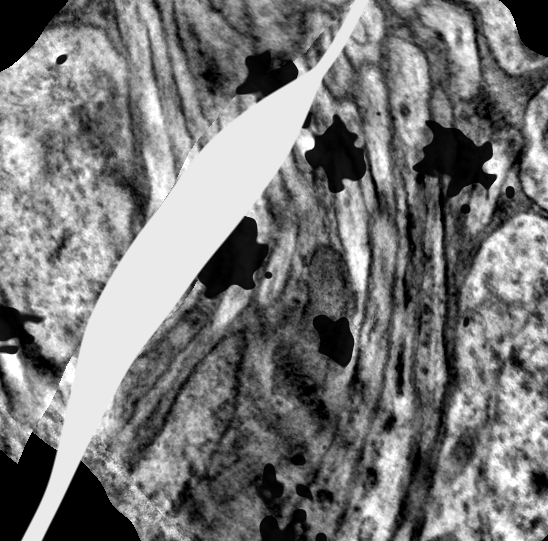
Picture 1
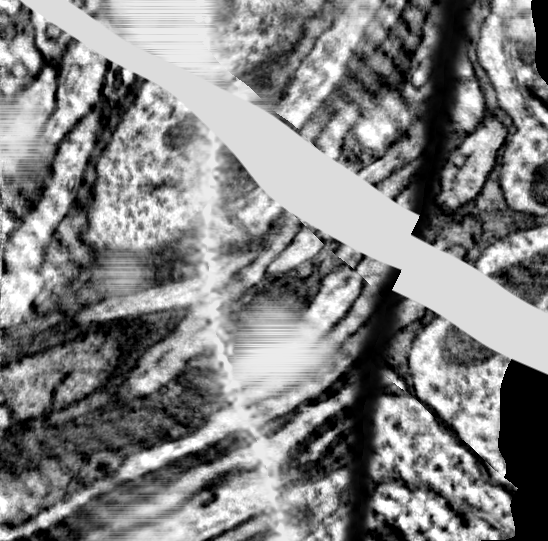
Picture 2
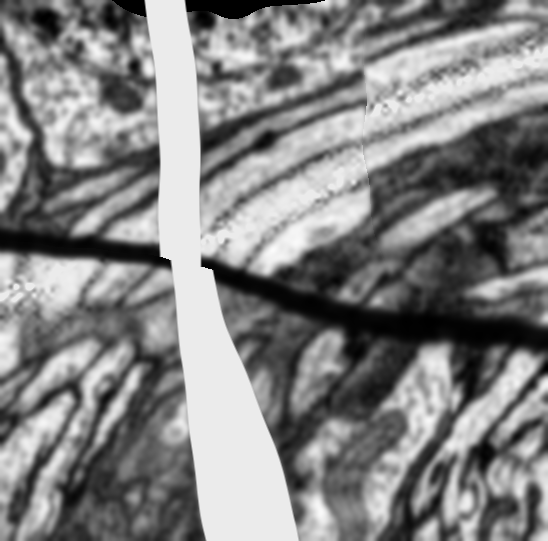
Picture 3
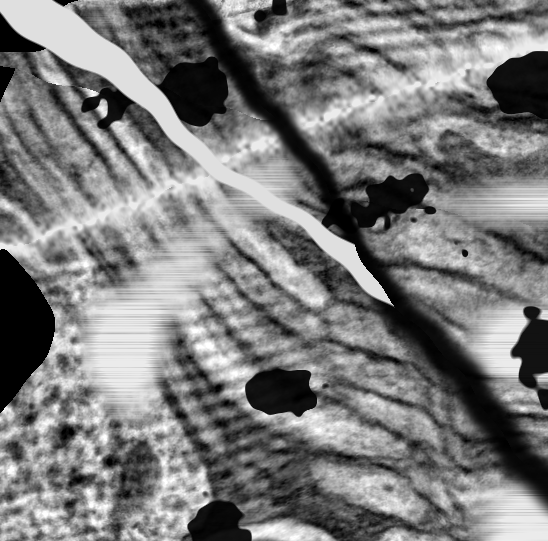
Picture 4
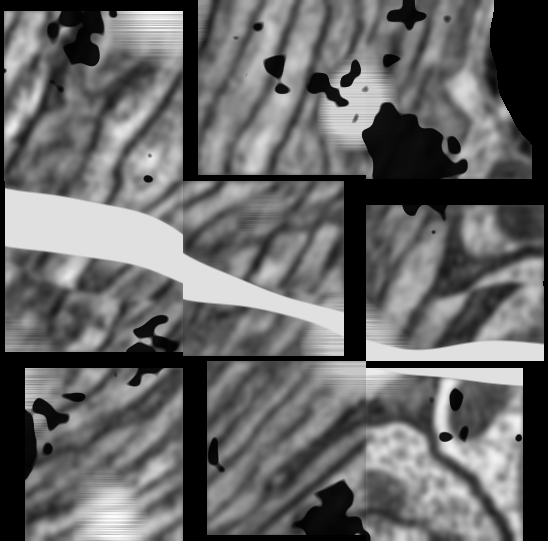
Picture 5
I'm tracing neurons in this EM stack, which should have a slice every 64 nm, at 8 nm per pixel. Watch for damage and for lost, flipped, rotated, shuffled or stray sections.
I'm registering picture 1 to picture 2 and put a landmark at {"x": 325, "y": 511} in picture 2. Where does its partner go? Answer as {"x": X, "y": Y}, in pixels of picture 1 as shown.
{"x": 484, "y": 407}

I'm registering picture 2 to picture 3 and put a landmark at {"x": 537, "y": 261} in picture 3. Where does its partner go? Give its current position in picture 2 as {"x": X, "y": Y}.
{"x": 32, "y": 359}

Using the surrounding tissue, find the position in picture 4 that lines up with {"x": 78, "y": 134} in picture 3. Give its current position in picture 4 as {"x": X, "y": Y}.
{"x": 178, "y": 499}

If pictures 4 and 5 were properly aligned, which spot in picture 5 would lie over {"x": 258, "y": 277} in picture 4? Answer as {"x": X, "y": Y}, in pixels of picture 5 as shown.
{"x": 256, "y": 380}

